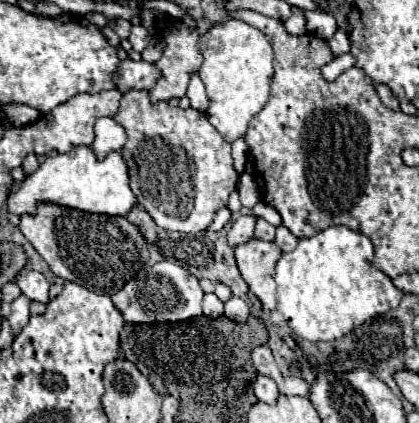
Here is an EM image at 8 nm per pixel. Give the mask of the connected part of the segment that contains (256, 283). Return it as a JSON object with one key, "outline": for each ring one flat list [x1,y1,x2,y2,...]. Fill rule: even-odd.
{"outline":[[250,239,234,249,238,269,250,287,250,293,258,297,264,311,276,309,276,283,272,279,274,265,282,251,272,241]]}

